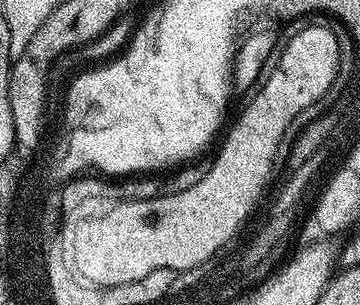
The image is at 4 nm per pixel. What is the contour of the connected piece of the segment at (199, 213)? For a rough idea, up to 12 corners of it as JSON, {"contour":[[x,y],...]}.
{"contour":[[311,26],[197,182],[76,223],[83,281],[189,270],[240,232],[294,116],[340,70]]}

